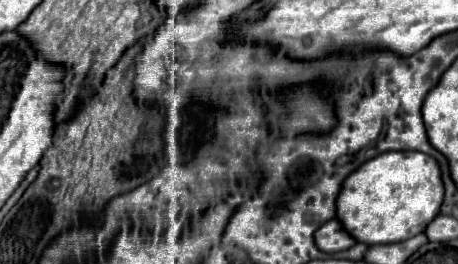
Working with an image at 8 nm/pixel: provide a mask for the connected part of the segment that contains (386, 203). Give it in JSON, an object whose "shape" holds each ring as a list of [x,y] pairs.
{"shape":[[[384,152],[358,166],[350,178],[342,182],[336,198],[336,218],[356,242],[368,246],[390,244],[422,234],[438,216],[438,206],[442,206],[438,162],[422,152]]]}

